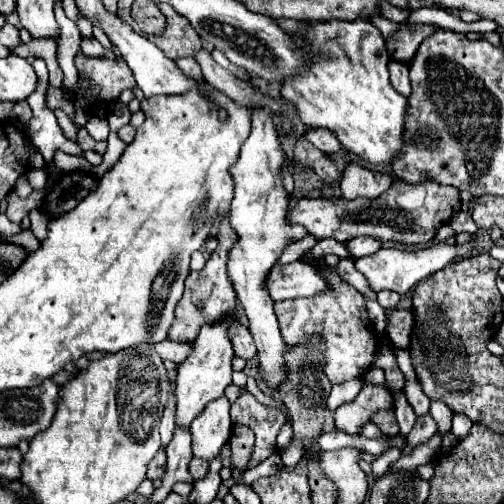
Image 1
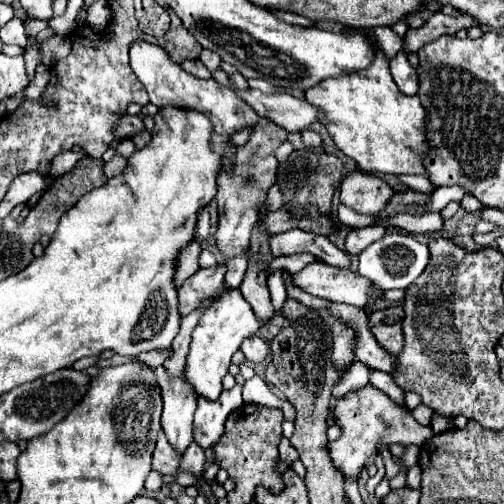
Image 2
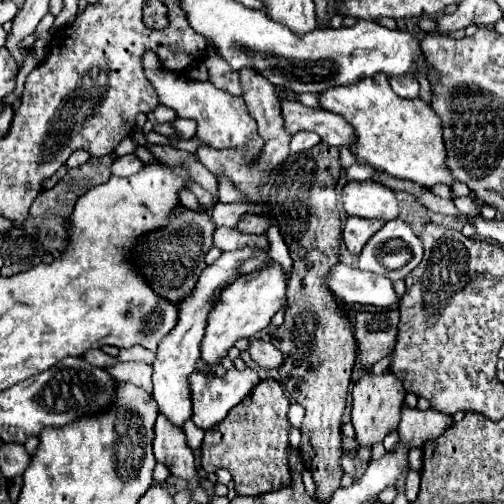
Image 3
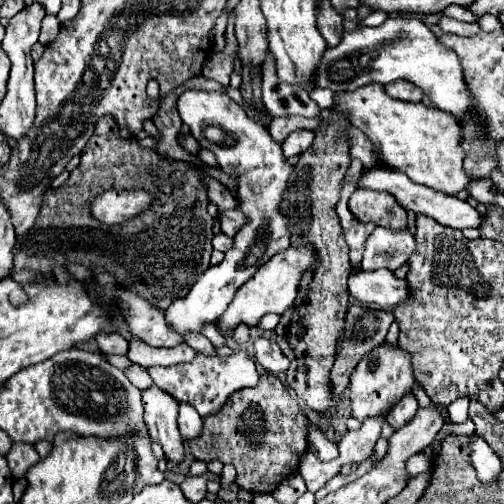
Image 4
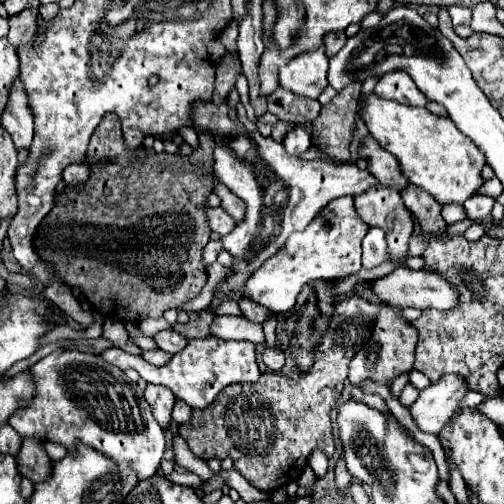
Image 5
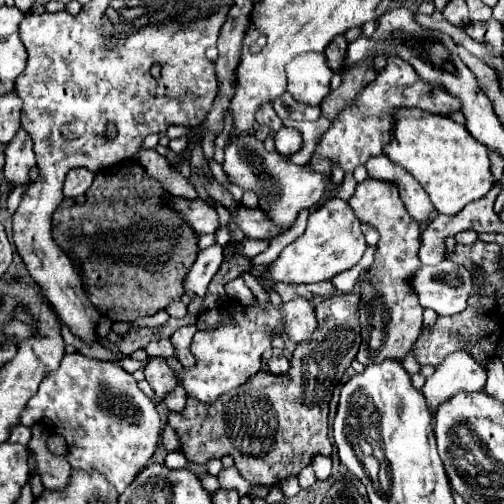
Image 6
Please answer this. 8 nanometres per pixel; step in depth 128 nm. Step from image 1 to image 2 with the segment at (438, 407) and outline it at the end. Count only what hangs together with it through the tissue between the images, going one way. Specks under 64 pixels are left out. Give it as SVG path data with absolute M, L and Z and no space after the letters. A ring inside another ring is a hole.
M434 414L432 416L432 430L434 430L434 434L440 434L440 432L450 430L450 428L454 428L454 424L452 424L450 418L446 418L442 414Z

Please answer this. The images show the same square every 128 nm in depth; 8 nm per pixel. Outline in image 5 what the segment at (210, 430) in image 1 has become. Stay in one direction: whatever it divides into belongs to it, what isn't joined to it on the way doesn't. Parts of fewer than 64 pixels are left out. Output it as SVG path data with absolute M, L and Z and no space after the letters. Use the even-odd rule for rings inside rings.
M204 338L204 340L190 340L184 350L180 350L172 360L158 368L148 364L142 356L126 354L118 348L108 348L102 352L102 358L118 368L134 368L146 382L162 384L174 392L176 398L184 400L192 408L206 408L210 406L222 388L236 384L236 382L256 382L260 378L260 370L256 364L256 346L252 342L236 342L236 340L222 340L222 338Z

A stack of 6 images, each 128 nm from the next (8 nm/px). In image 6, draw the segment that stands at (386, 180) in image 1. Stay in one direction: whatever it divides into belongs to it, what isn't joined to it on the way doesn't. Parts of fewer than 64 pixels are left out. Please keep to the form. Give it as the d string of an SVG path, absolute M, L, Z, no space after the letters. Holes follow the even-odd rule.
M366 178L356 186L354 196L348 200L354 214L372 224L380 232L378 250L374 264L366 278L360 282L360 324L362 324L362 346L356 360L362 366L380 364L380 360L404 360L414 346L422 328L422 306L416 300L412 288L408 288L408 276L420 268L420 224L408 216L400 194L394 184Z

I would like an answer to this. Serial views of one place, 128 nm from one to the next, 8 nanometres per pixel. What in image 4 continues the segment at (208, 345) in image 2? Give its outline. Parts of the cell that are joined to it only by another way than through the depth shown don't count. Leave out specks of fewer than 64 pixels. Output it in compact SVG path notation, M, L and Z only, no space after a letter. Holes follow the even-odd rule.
M310 246L304 248L286 248L282 252L278 252L276 256L272 256L264 266L258 268L258 272L240 286L240 292L236 292L236 296L232 298L232 304L228 304L226 312L220 316L220 320L216 322L216 328L226 334L236 330L240 324L246 324L248 328L258 326L260 318L264 314L282 314L286 312L298 294L298 280L302 278L302 272L306 272L308 268L312 268L314 264L314 250Z

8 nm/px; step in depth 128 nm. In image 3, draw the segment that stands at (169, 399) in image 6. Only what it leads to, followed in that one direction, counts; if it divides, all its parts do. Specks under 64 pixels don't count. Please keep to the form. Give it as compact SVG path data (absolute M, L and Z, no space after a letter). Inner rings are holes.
M188 420L188 422L184 424L184 434L186 434L186 442L188 442L188 448L190 448L192 452L194 452L194 450L198 450L198 448L200 448L200 444L202 444L204 432L202 432L200 428L196 428L192 420Z

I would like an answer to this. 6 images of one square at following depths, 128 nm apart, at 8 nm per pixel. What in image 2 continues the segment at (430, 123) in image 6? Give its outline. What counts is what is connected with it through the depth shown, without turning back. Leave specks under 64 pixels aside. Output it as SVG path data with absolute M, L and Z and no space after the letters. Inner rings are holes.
M376 56L376 60L366 68L366 72L350 72L348 76L330 76L328 80L322 80L316 84L316 88L308 88L304 92L304 98L322 110L324 126L336 146L350 158L356 160L360 170L364 172L380 172L380 174L426 174L422 158L428 150L424 124L426 124L426 112L420 104L418 96L406 96L398 90L398 86L392 80L392 74L388 70L388 58Z

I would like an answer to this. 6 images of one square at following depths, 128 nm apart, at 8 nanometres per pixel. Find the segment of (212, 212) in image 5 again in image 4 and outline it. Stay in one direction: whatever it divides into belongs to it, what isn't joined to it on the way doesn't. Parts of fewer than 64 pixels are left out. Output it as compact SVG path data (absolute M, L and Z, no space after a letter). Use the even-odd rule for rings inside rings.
M236 208L236 210L222 212L222 214L220 214L220 222L222 222L222 232L228 234L230 238L234 238L236 232L238 232L248 220L244 220L244 212L240 212L240 208Z

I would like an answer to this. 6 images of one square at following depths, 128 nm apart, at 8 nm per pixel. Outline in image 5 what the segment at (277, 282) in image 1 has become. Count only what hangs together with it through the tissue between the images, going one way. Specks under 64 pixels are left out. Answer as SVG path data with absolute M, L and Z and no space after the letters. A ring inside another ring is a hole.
M398 266L392 274L372 280L372 282L368 282L368 286L378 296L380 302L394 306L394 308L410 308L410 306L420 308L420 310L436 308L436 310L442 310L442 312L456 308L454 288L442 276L426 272L426 270L410 270L406 266Z

